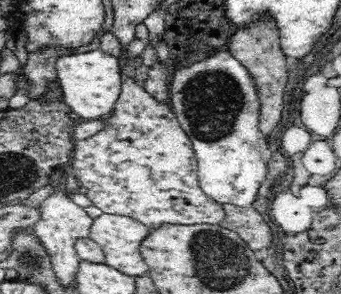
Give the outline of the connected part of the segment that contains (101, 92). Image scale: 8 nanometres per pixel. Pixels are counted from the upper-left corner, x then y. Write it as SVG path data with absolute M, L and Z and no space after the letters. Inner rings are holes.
M100 48L84 53L72 53L60 56L56 60L59 86L63 93L63 102L84 120L92 121L109 116L120 99L123 74L119 57L103 52Z

